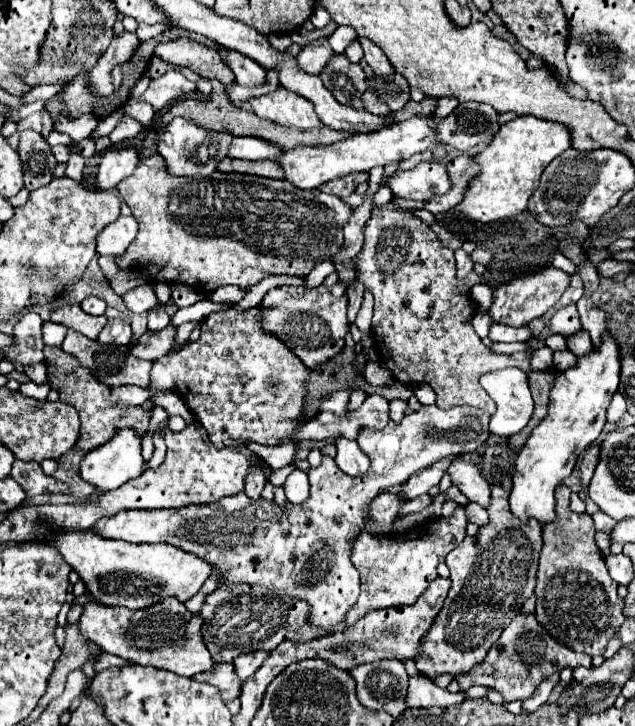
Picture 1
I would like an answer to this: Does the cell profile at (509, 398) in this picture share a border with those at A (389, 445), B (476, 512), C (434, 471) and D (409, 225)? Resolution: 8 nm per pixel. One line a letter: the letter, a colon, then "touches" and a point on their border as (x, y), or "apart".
A: touches (488, 424)
B: apart
C: apart
D: touches (485, 389)

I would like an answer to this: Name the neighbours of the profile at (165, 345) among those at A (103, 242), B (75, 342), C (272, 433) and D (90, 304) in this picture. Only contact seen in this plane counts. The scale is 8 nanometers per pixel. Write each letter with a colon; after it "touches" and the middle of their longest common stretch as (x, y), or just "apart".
A: apart
B: touches (137, 356)
C: touches (161, 357)
D: apart

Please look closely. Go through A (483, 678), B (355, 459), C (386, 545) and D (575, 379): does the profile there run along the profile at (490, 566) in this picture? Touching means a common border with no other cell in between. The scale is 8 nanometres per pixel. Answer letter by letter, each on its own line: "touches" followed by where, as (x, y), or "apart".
A: touches (489, 647)
B: apart
C: touches (453, 548)
D: touches (519, 518)

